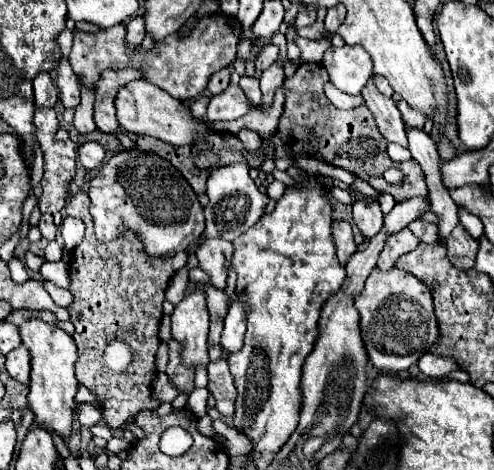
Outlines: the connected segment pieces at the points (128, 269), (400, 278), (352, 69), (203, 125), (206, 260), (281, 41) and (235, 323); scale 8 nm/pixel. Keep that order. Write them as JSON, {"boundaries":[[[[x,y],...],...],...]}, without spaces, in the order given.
{"boundaries":[[[[76,192],[70,196],[66,206],[68,216],[76,216],[86,224],[86,236],[70,252],[70,286],[68,290],[74,296],[74,302],[66,308],[70,314],[70,322],[74,324],[74,342],[78,346],[78,360],[76,360],[76,378],[82,386],[90,388],[94,394],[104,398],[104,420],[110,428],[120,428],[130,416],[148,408],[154,410],[158,402],[152,400],[152,382],[156,378],[156,350],[160,344],[158,338],[158,324],[162,318],[162,300],[164,290],[170,278],[186,266],[188,254],[182,252],[182,258],[154,258],[144,252],[144,242],[136,238],[134,232],[122,232],[116,240],[108,244],[100,244],[94,236],[92,216],[88,212],[88,194]]],[[[378,268],[366,280],[366,288],[354,300],[356,310],[360,312],[360,328],[362,338],[370,356],[370,362],[382,372],[402,372],[408,370],[418,358],[438,342],[440,328],[434,314],[432,294],[408,272],[392,268],[388,272],[380,272]]],[[[346,44],[326,50],[322,66],[328,70],[332,84],[346,94],[360,94],[372,78],[372,60],[360,46]]],[[[134,80],[126,86],[122,86],[114,98],[114,106],[116,106],[118,124],[126,132],[140,134],[140,136],[152,136],[152,138],[164,140],[174,146],[200,142],[206,136],[206,132],[210,130],[210,124],[206,120],[192,118],[190,110],[186,106],[182,106],[180,100],[172,98],[168,92],[160,90],[158,86],[154,86],[146,80]]],[[[206,240],[198,252],[196,258],[200,262],[200,268],[208,272],[210,284],[216,288],[226,288],[226,278],[228,278],[228,264],[232,258],[234,246],[232,242],[226,240]]],[[[277,32],[274,34],[274,36],[272,36],[271,43],[277,45],[280,48],[278,60],[282,60],[282,66],[284,66],[286,62],[290,62],[290,58],[287,56],[287,42],[285,35]]],[[[234,302],[224,318],[224,332],[220,338],[220,346],[226,354],[234,354],[242,348],[246,334],[246,312],[240,302]]]]}

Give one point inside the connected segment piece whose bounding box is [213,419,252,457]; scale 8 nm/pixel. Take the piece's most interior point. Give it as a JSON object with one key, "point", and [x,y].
{"point":[237,443]}

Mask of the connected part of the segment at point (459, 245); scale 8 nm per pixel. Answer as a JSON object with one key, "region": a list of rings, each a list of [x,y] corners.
{"region":[[[458,224],[454,232],[448,236],[446,248],[448,248],[448,260],[452,262],[454,268],[460,268],[460,270],[474,268],[478,242],[464,230],[462,224]]]}

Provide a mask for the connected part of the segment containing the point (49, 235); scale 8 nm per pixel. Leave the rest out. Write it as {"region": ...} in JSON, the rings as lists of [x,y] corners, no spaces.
{"region":[[[42,214],[42,216],[40,216],[38,230],[40,230],[42,238],[46,238],[46,240],[54,240],[54,238],[56,238],[56,226],[54,226],[50,214]]]}

